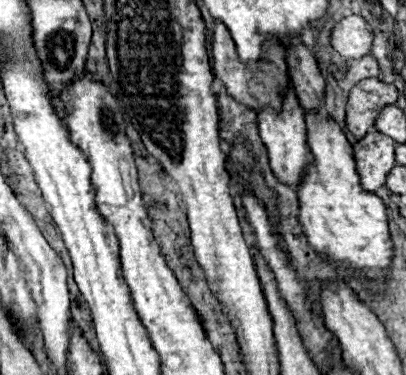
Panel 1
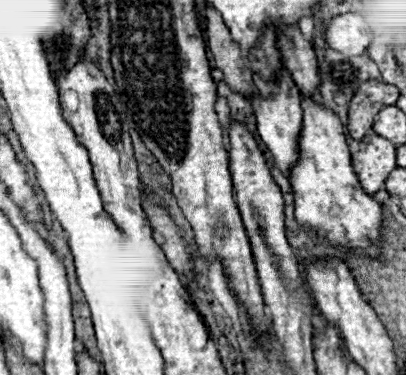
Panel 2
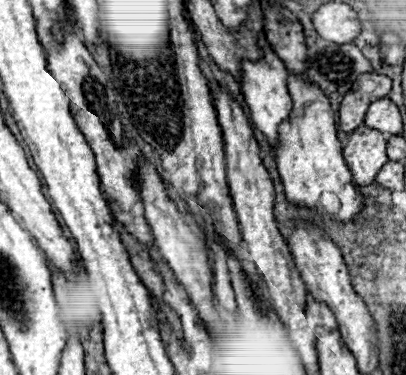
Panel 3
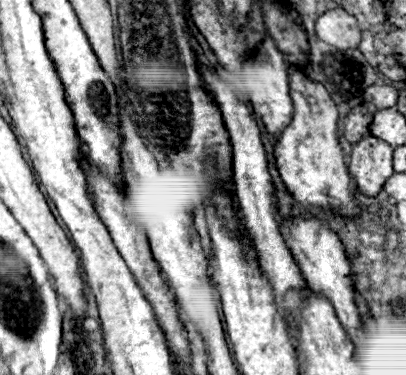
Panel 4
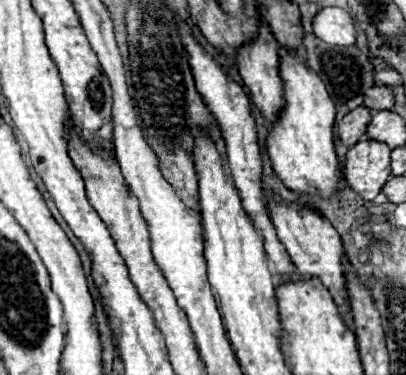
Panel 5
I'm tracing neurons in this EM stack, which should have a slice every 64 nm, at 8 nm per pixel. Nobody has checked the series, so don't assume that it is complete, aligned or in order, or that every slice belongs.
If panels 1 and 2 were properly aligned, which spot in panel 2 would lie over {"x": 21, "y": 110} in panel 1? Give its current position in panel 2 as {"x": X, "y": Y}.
{"x": 21, "y": 110}

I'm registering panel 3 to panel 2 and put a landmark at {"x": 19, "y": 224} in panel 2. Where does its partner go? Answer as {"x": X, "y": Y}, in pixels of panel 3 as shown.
{"x": 27, "y": 233}

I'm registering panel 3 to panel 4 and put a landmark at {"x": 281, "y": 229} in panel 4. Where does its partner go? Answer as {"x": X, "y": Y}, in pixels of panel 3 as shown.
{"x": 273, "y": 220}

